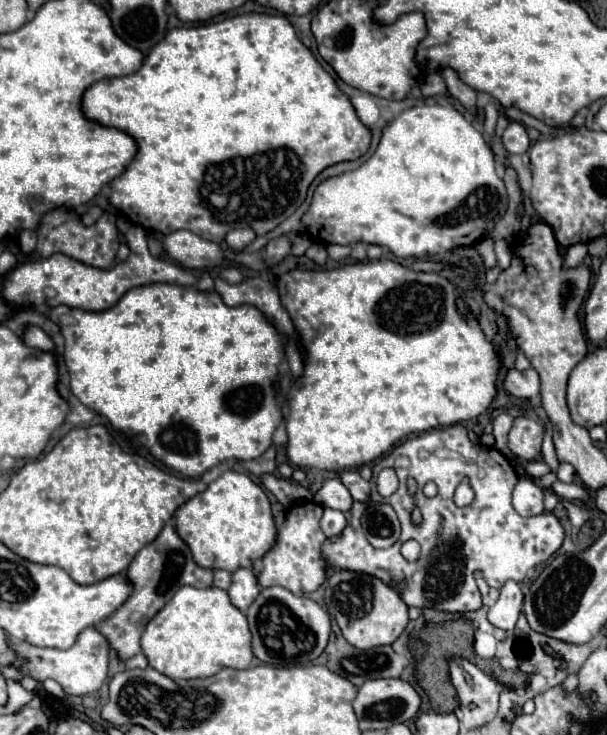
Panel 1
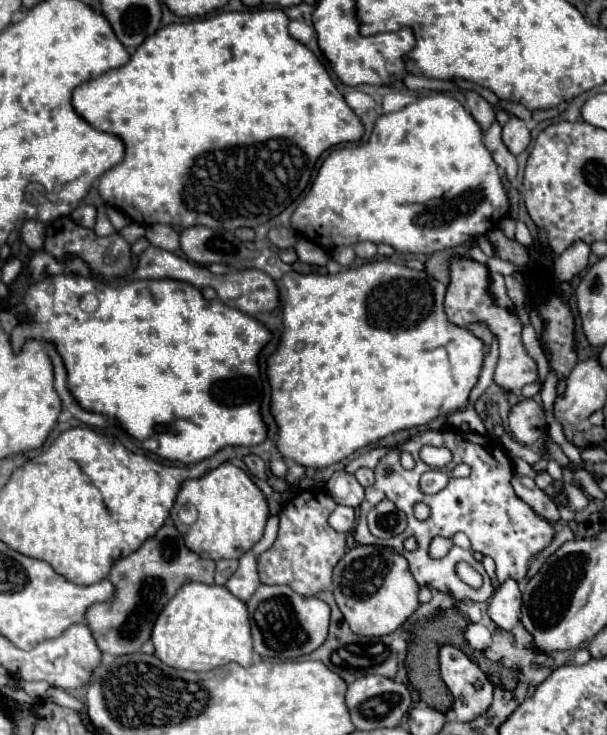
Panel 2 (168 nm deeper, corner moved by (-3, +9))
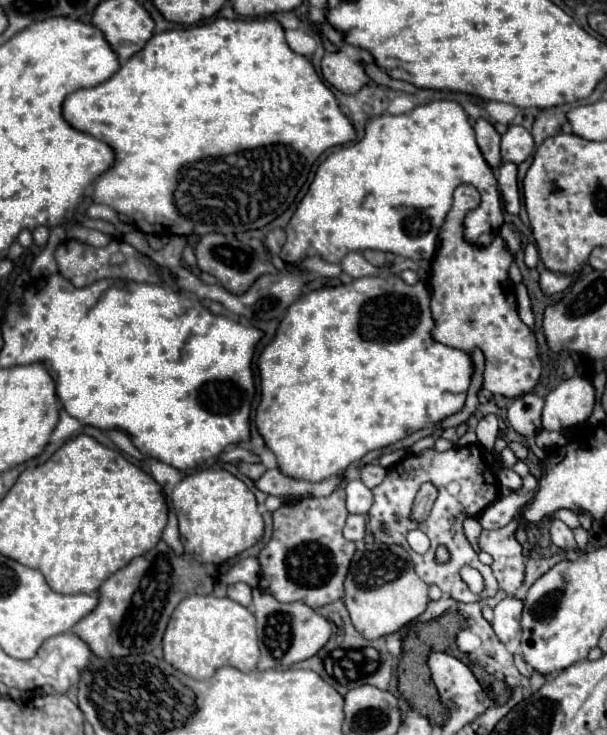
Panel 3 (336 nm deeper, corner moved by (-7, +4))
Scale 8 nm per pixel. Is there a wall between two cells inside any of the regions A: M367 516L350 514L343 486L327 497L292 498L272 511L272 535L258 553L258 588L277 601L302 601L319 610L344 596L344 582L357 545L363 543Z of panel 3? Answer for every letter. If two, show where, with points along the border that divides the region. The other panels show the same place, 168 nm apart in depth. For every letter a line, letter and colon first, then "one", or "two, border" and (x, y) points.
A: two, border (349, 513), (341, 533), (356, 545)

